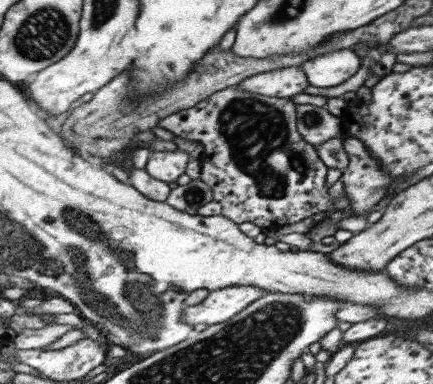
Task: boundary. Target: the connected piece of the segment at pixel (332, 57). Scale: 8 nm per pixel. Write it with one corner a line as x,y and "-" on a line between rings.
340,49
314,55
296,67
304,72
309,86
330,88
350,78
358,70
360,59
352,50

